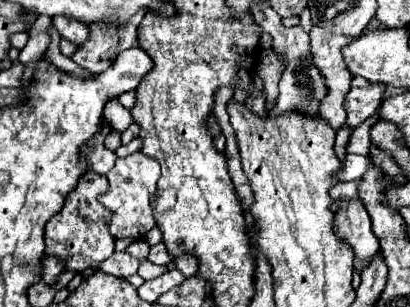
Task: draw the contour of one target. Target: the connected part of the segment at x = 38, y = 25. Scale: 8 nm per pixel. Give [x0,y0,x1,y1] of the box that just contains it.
[20,16,52,64]

